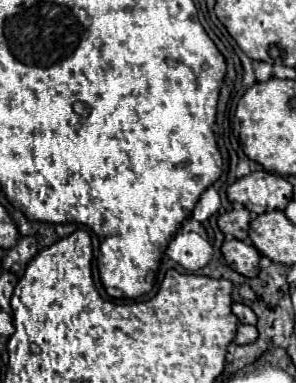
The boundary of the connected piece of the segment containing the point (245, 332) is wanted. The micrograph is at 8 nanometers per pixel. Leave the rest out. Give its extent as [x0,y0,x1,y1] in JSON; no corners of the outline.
[235,325,257,345]

